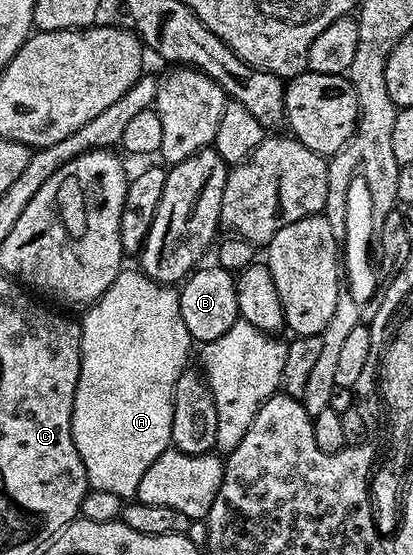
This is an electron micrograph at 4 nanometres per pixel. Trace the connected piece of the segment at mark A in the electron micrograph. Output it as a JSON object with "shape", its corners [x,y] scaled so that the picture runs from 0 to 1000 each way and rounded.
{"shape":[[[293,483],[291,492],[257,517],[252,530],[211,551],[203,578],[191,580],[194,589],[194,674],[189,676],[189,697],[179,712],[179,733],[174,735],[174,789],[179,805],[189,820],[199,820],[199,841],[208,841],[213,872],[223,881],[237,885],[262,885],[298,899],[327,897],[334,885],[334,870],[344,870],[344,856],[354,856],[354,847],[392,813],[402,813],[416,800],[416,764],[421,762],[421,697],[431,683],[446,674],[448,665],[458,663],[455,634],[470,627],[470,616],[460,596],[450,596],[450,582],[441,577],[441,553],[436,551],[433,526],[416,514],[392,514],[363,501],[337,483]]]}

